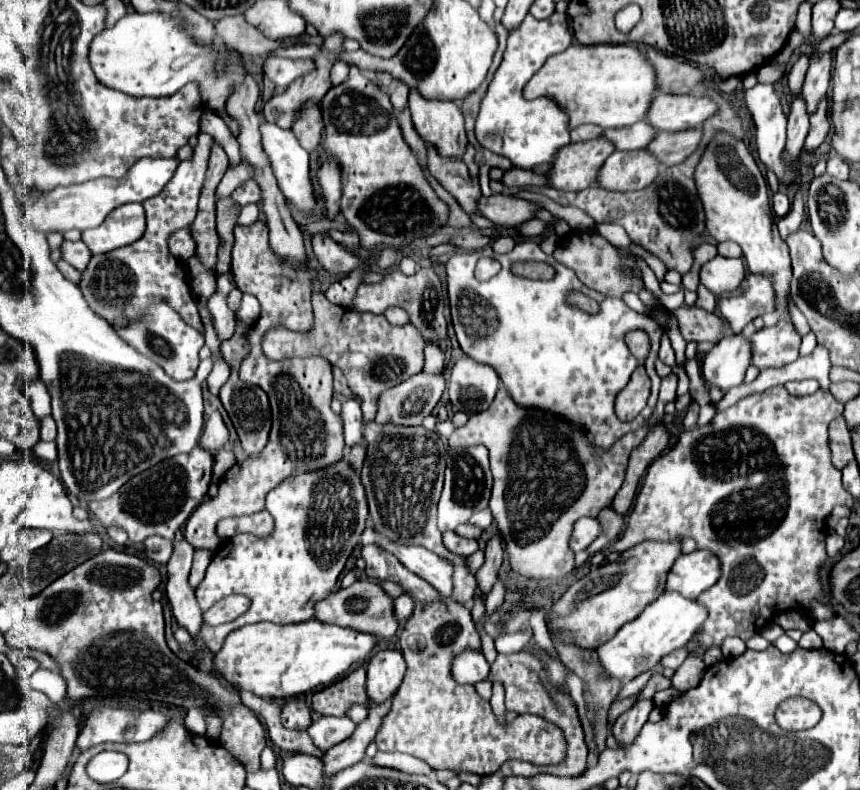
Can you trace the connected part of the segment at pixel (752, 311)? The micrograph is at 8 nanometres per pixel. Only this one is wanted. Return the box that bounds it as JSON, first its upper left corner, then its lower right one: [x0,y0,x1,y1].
[719,273,775,333]

